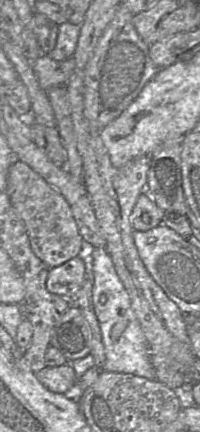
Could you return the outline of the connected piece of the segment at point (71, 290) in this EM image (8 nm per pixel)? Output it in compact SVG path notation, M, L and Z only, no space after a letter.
M77 256L66 263L50 269L47 278L49 292L62 296L68 300L81 289L87 278L85 263Z

